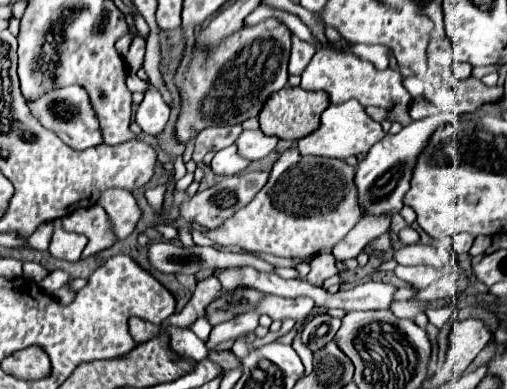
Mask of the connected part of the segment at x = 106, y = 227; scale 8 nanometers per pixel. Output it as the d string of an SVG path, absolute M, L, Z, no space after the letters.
M80 208L72 212L70 216L62 218L62 226L66 232L84 234L88 238L88 244L82 252L81 259L94 256L104 248L110 248L116 242L116 236L112 232L112 224L108 214L98 208Z

